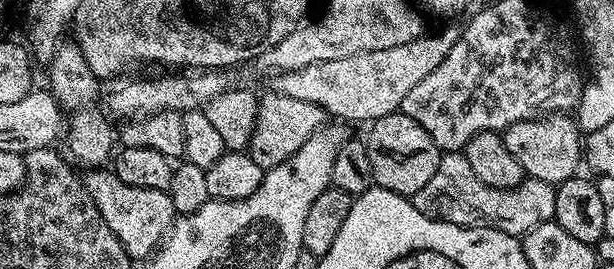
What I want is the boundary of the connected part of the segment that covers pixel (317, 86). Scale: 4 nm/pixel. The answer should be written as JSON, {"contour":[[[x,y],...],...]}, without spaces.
{"contour":[[[445,27],[442,31],[426,33],[410,43],[395,45],[391,49],[361,51],[358,55],[335,61],[312,63],[301,69],[278,74],[276,90],[280,94],[324,107],[326,116],[337,119],[366,119],[372,121],[384,115],[394,114],[400,108],[403,97],[427,77],[447,57],[455,45],[458,28]]]}

